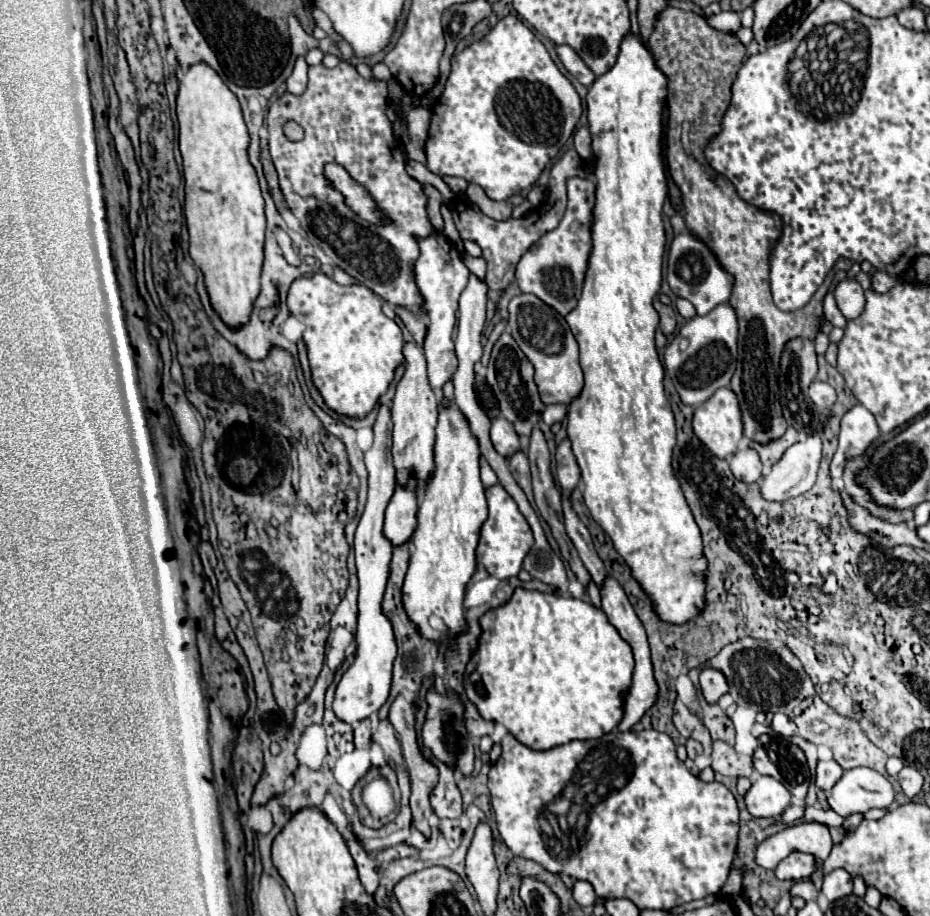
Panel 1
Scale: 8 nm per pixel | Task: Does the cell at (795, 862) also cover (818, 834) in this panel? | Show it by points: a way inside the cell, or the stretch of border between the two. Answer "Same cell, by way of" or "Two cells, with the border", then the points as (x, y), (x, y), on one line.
Two cells, with the border (775, 870), (780, 861), (786, 859), (791, 852), (809, 853), (815, 857), (815, 860)

